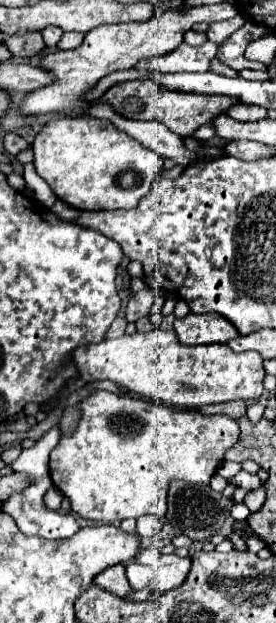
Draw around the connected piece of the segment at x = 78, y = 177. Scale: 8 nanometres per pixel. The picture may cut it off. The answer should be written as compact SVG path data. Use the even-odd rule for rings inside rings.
M92 116L58 118L46 124L34 144L34 166L54 194L78 210L118 210L134 208L148 194L152 174L162 172L162 158L116 130L108 120Z

